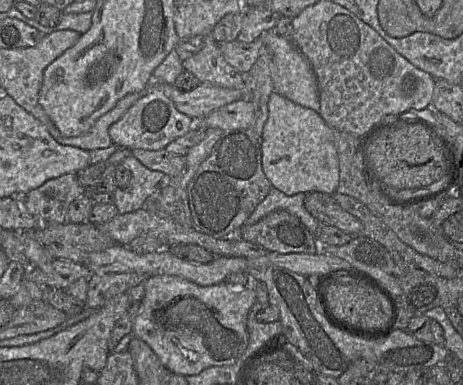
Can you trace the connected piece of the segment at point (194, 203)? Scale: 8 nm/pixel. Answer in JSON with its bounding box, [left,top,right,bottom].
[187,128,271,239]

